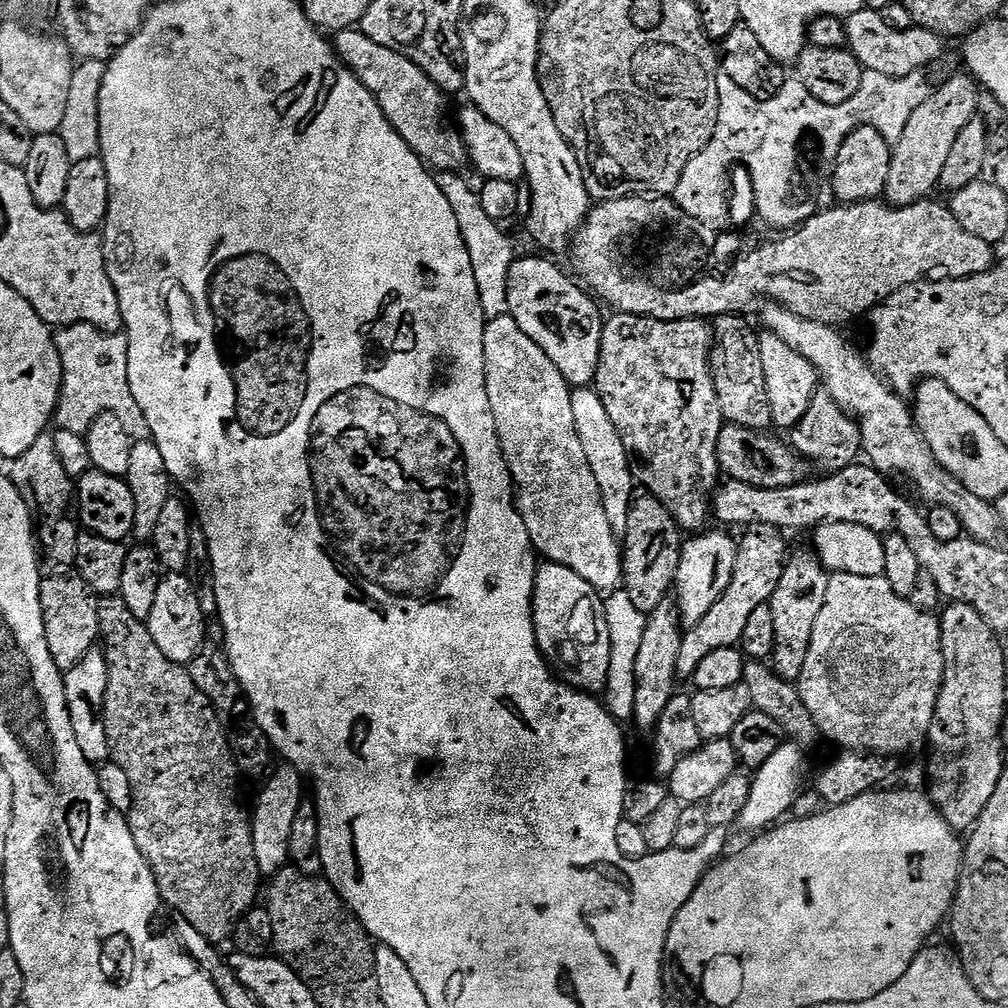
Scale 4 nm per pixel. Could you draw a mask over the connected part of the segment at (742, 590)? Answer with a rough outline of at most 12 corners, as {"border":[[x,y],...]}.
{"border":[[750,524],[726,590],[681,635],[677,677],[739,645],[771,601],[790,552],[785,533]]}

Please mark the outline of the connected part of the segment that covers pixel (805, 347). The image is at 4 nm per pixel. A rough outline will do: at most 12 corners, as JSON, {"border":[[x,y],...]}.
{"border":[[768,302],[763,327],[816,367],[871,467],[905,476],[992,544],[995,507],[941,467],[913,409],[833,325]]}

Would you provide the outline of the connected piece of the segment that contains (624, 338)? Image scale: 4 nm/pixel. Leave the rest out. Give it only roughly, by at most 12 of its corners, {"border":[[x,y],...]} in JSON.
{"border":[[616,312],[594,391],[633,481],[709,527],[722,417],[704,318]]}

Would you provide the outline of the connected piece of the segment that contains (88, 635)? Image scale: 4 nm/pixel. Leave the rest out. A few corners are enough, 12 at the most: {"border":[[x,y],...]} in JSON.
{"border":[[48,574],[40,601],[50,658],[82,662],[100,634],[79,574]]}

